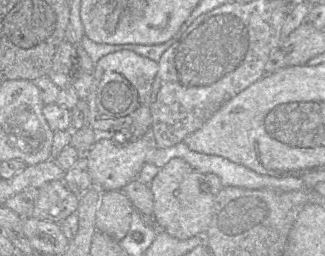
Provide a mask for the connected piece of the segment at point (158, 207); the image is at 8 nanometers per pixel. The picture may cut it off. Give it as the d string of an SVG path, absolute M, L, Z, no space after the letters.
M173 158L160 168L149 184L154 202L154 224L179 240L204 235L212 219L214 203L214 195L201 189L204 183L205 174L197 172L181 158Z

